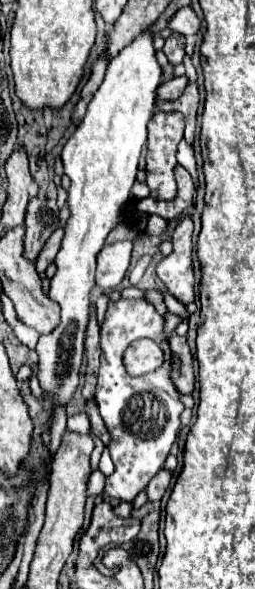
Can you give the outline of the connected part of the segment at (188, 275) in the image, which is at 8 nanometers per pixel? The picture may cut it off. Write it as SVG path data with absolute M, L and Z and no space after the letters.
M193 205L183 211L179 225L173 229L173 253L163 257L155 265L155 273L165 283L167 291L181 305L193 303L193 297L195 297L195 293L193 293L195 277L193 277L193 263L191 263L193 211L195 211Z

